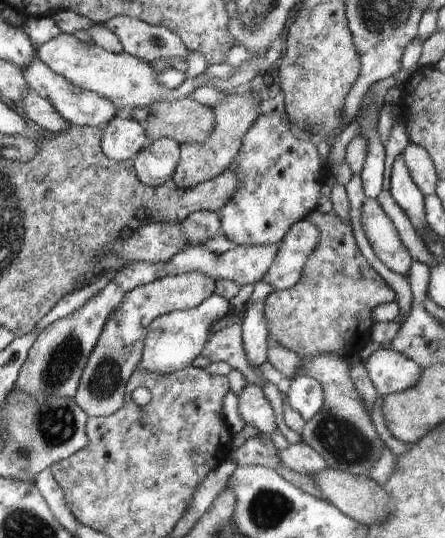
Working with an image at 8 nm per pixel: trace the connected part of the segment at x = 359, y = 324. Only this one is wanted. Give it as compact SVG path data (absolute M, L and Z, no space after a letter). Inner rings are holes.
M314 209L306 218L318 229L319 241L314 252L306 261L300 280L285 291L272 291L263 302L263 314L267 324L267 335L301 359L308 359L324 353L352 358L371 341L371 326L375 323L372 309L396 301L396 293L370 266L360 252L352 227L345 223L333 210L322 214Z

